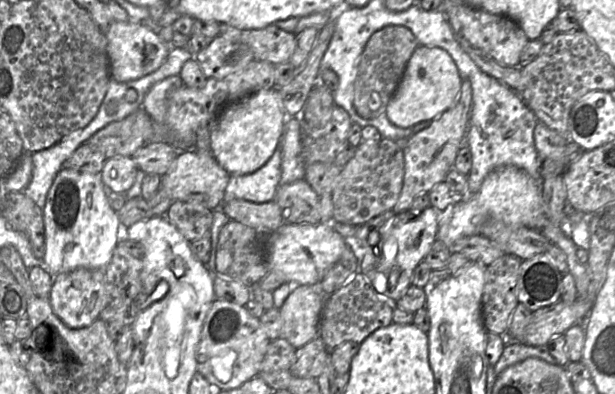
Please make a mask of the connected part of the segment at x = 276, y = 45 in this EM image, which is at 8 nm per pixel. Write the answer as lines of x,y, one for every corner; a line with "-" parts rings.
220,23
220,33
227,40
236,40
248,45
255,60
272,64
288,63
297,45
295,33
282,30
275,24
259,29
238,29

